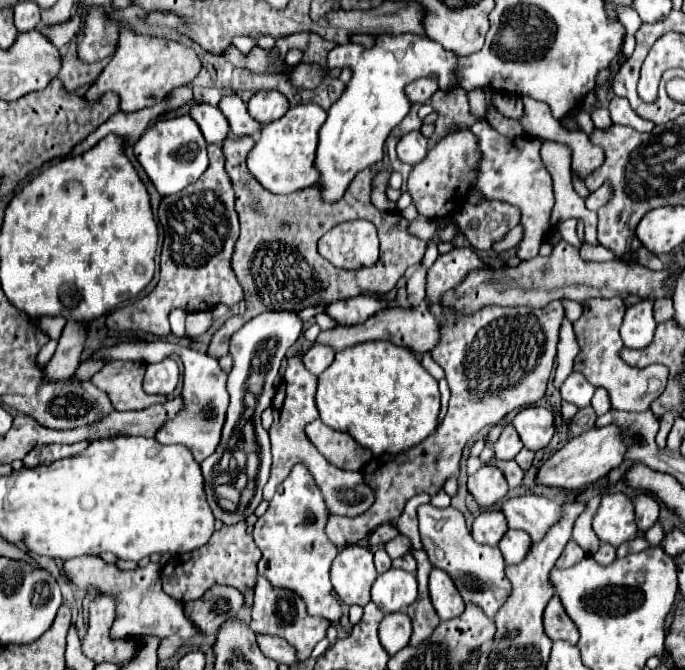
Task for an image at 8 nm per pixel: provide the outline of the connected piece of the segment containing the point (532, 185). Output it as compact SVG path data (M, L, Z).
M486 120L474 122L474 136L478 138L478 150L482 160L478 162L478 174L470 184L470 192L482 194L484 200L500 200L520 208L520 226L524 228L522 242L516 246L516 256L526 262L538 256L542 242L546 242L548 234L552 232L550 214L554 206L552 194L552 178L540 158L542 138L532 136L516 136L508 138L498 134Z

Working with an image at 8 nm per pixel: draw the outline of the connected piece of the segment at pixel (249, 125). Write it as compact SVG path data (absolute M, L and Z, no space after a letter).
M238 94L222 98L218 108L224 112L226 120L230 122L230 130L234 136L254 136L256 132L262 130L262 124L248 114L248 108Z

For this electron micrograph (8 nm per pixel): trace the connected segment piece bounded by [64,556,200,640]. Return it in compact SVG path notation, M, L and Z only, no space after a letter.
M80 556L66 560L64 564L66 578L76 584L78 588L98 588L100 592L112 594L118 602L116 606L116 620L112 626L112 638L128 638L128 636L142 636L150 634L160 640L168 636L180 636L182 640L190 640L200 636L200 630L196 624L184 614L184 606L176 602L174 598L168 598L160 586L160 566L158 564L146 564L142 568L124 572L118 570L114 564L106 564L98 556Z

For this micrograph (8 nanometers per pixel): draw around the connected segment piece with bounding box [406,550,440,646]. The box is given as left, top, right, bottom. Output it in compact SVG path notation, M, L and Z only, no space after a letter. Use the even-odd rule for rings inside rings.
M412 550L416 562L418 562L418 598L412 606L408 606L406 614L410 616L412 620L412 636L410 636L410 646L418 646L422 642L426 642L434 628L440 624L440 618L430 602L430 594L428 594L428 574L432 570L432 564L428 562L428 556L426 552L418 552L418 550Z

